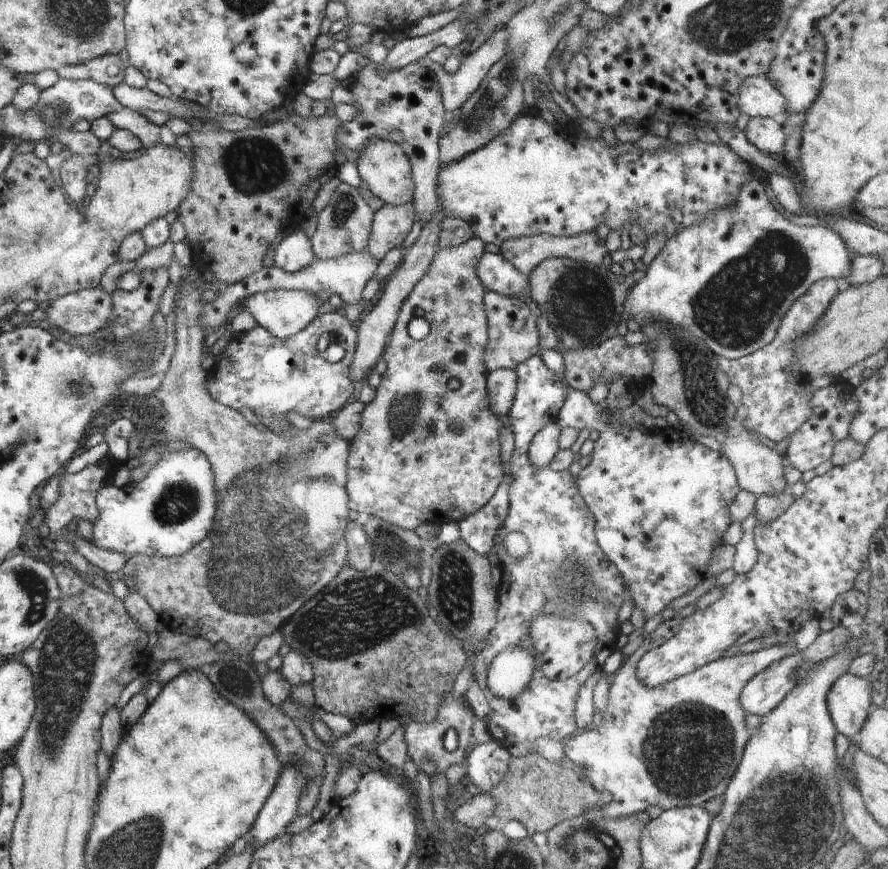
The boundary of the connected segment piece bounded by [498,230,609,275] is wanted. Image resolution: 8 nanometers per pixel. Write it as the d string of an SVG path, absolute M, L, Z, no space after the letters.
M594 230L574 234L574 236L558 237L550 234L540 234L510 238L510 240L506 240L504 244L500 244L498 247L499 253L524 275L529 275L540 262L547 258L571 258L602 268L602 260L609 253L606 240L600 238Z

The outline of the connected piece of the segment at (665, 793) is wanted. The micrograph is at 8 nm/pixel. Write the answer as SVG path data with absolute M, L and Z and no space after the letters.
M680 615L669 620L664 620L656 626L656 629L653 632L645 637L642 645L638 650L636 650L636 652L634 652L634 654L628 656L626 660L623 660L623 663L618 667L618 670L609 679L610 698L608 698L608 706L603 712L602 724L600 724L598 728L592 729L592 732L587 729L578 731L576 735L572 735L564 742L565 756L570 759L570 762L574 762L576 766L580 766L580 768L584 770L584 774L588 776L588 780L590 780L590 784L594 787L594 790L596 790L596 792L609 792L612 795L612 801L608 802L608 804L604 804L604 806L596 806L596 808L590 808L590 810L585 811L588 820L624 818L625 816L645 812L648 806L660 806L664 811L666 809L674 809L683 806L702 807L705 802L708 802L708 800L712 800L712 798L724 794L726 787L730 784L730 780L732 780L734 773L737 771L738 764L740 764L740 760L742 760L742 755L744 754L744 747L746 746L746 742L748 742L748 738L750 738L750 732L746 730L746 728L748 728L748 726L746 726L746 716L748 716L748 714L746 713L746 710L740 706L740 702L738 701L740 692L742 692L746 683L750 682L750 679L753 676L756 676L756 674L762 672L762 670L766 670L770 664L778 662L780 658L784 658L784 656L786 656L787 653L790 653L793 649L793 643L789 643L782 644L782 646L769 646L768 648L751 653L736 653L734 656L720 657L718 660L710 662L710 664L704 665L702 668L697 668L693 673L685 674L684 676L680 676L680 678L675 678L670 682L661 684L654 688L645 687L643 684L640 684L640 681L637 679L637 666L639 665L639 661L642 659L644 654L647 654L650 650L661 646L667 640L670 640L675 633L680 632L681 621L682 619Z

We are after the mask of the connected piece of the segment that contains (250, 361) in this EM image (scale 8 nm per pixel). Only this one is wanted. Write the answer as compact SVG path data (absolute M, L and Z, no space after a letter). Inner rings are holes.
M338 311L317 316L304 330L284 340L272 336L265 328L258 325L251 331L233 334L220 354L220 362L208 372L206 388L216 402L237 411L242 407L249 408L257 418L285 418L285 413L296 412L312 421L328 420L351 402L359 389L350 380L350 366L352 366L356 345L356 325L351 324L348 318ZM323 335L338 340L344 346L345 356L340 361L330 363L319 353L316 342Z

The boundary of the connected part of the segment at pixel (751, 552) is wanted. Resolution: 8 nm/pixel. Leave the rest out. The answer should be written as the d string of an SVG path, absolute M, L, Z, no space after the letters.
M752 512L745 520L743 520L743 539L736 545L736 555L734 558L734 564L732 570L736 575L746 574L754 568L756 559L758 558L758 550L756 550L756 542L754 542L754 528L756 528L758 518L756 518L756 512Z

